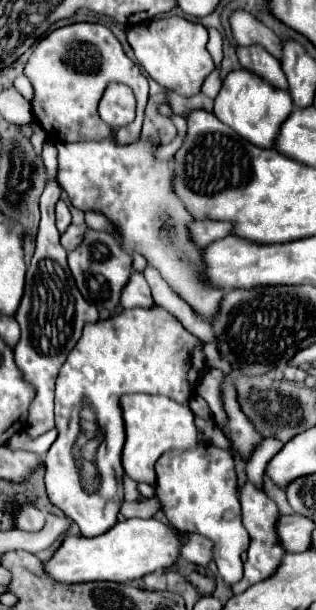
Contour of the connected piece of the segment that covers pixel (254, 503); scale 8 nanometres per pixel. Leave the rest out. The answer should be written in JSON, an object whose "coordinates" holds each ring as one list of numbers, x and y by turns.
{"coordinates":[[247,482,241,490,241,508,243,508,243,526,247,528,251,542,247,550,247,562,245,562,245,576,241,582,233,586,233,594,245,592,245,588,265,580,265,576,271,576,277,570,277,564,281,562,281,556,285,556,285,548,281,548,281,542,277,540,275,524,279,520,279,508,277,504,259,488,255,488,251,482]]}

